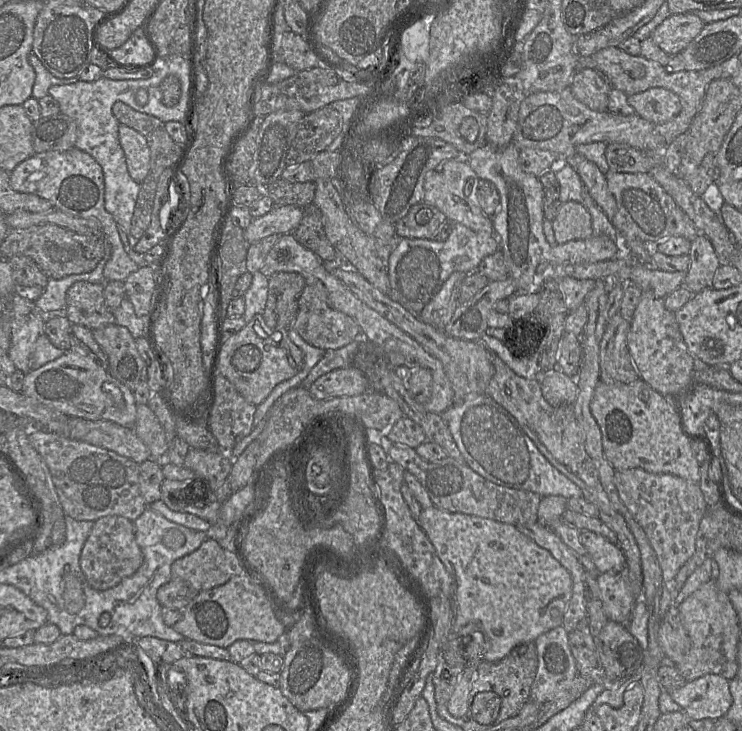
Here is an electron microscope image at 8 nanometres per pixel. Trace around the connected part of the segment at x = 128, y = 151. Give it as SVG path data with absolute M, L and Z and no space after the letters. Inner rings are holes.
M124 124L119 125L118 133L128 172L134 181L142 183L150 168L150 148L147 140L142 134Z

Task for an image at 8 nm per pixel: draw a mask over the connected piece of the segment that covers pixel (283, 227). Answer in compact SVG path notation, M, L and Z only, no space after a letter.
M275 205L265 215L253 218L244 229L244 237L251 244L272 234L293 233L303 217L304 208L295 205Z

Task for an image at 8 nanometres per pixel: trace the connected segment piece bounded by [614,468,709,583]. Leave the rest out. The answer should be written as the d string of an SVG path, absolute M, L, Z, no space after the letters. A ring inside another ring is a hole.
M641 468L615 471L618 495L645 532L654 550L664 583L674 580L679 569L695 552L700 522L708 512L700 485L671 474L653 474Z

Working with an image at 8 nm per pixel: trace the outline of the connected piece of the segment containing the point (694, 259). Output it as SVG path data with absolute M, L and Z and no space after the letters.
M700 233L691 241L689 257L690 267L685 276L684 286L693 294L711 288L721 261L705 235Z

